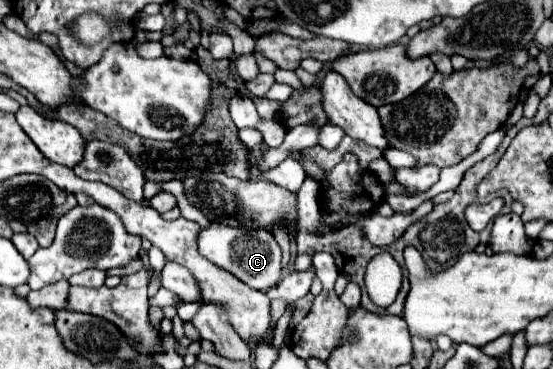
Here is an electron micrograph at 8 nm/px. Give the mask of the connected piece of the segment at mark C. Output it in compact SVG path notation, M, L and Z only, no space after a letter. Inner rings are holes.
M210 223L208 227L202 227L198 233L198 251L202 257L212 261L214 265L222 267L224 271L230 271L236 275L240 281L244 281L248 287L258 289L258 291L268 291L274 287L282 275L282 249L278 241L274 239L272 231L268 229L256 229L248 225L226 225L226 223Z

